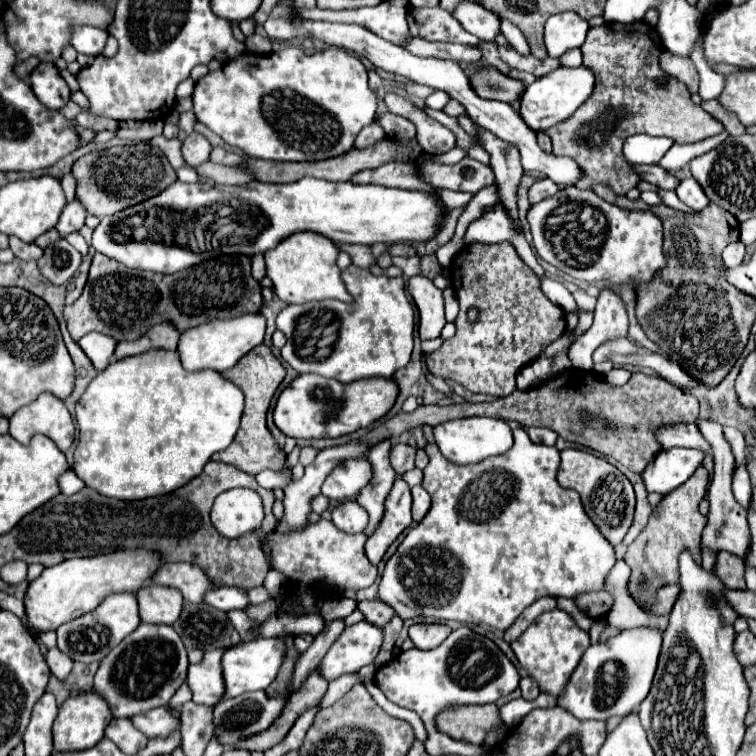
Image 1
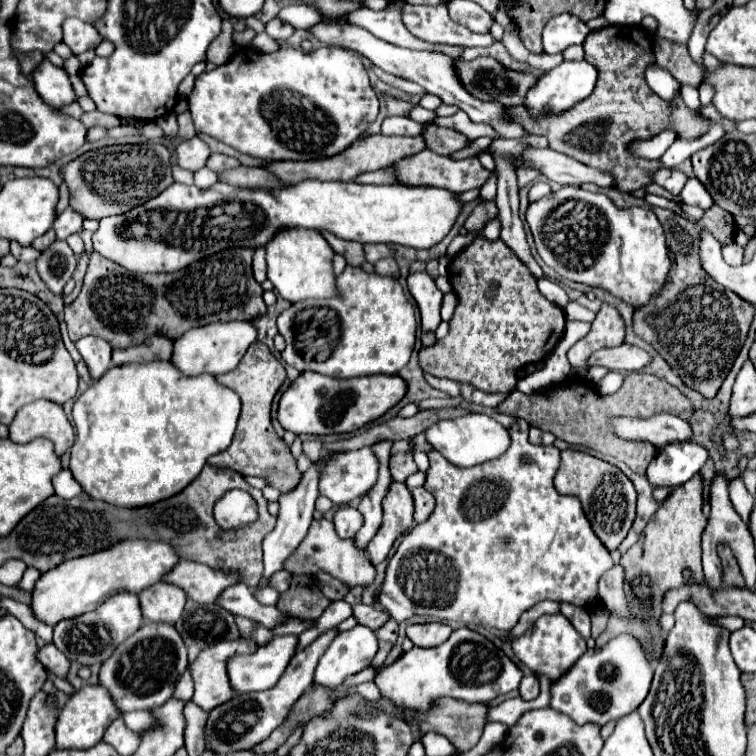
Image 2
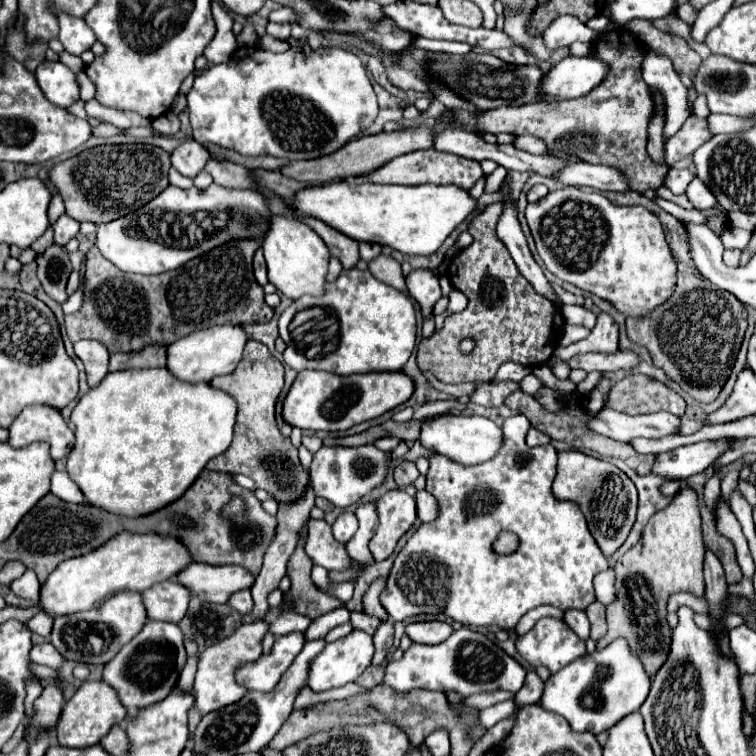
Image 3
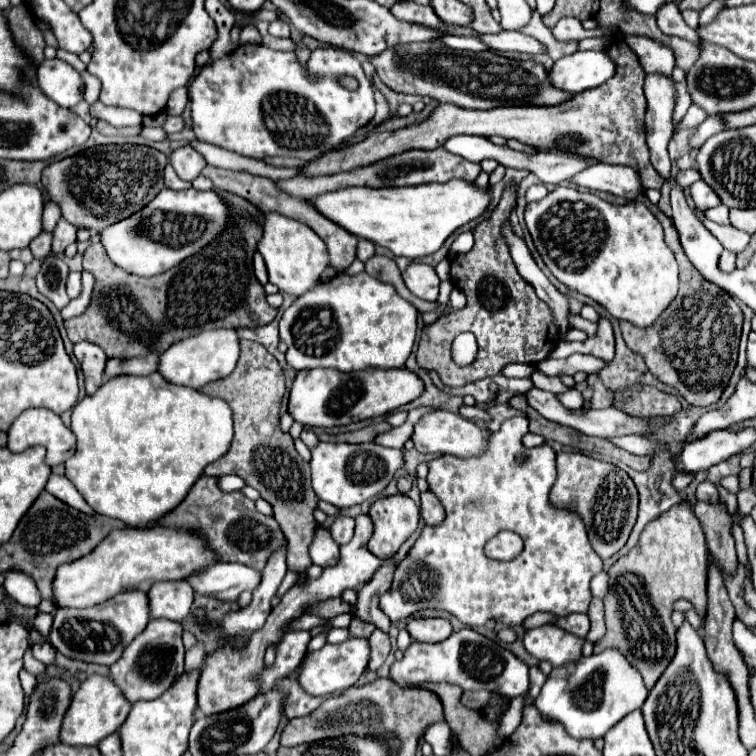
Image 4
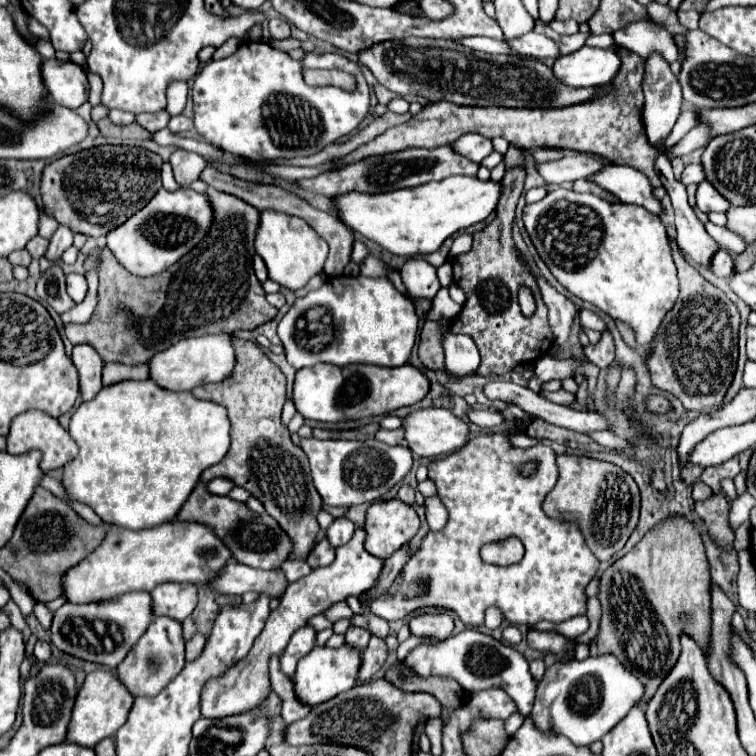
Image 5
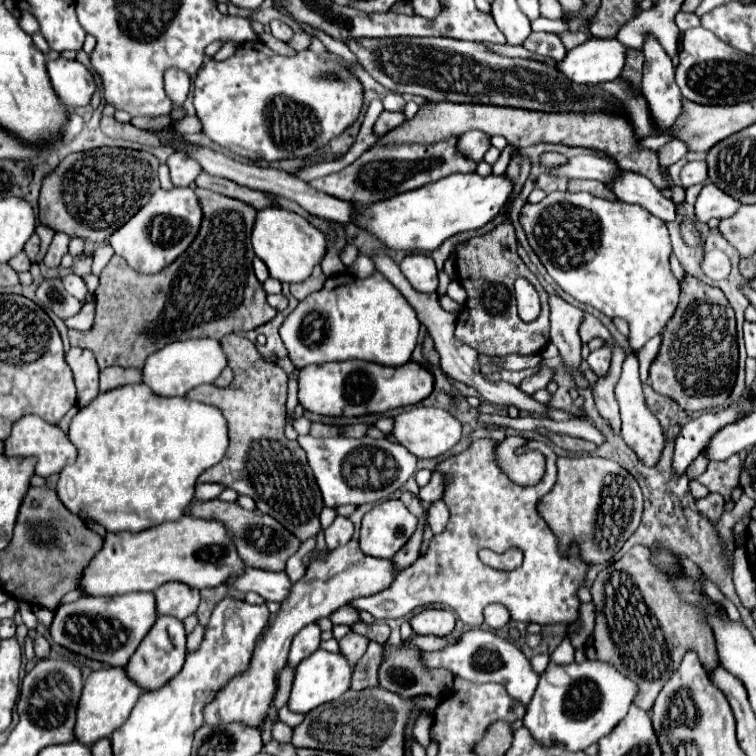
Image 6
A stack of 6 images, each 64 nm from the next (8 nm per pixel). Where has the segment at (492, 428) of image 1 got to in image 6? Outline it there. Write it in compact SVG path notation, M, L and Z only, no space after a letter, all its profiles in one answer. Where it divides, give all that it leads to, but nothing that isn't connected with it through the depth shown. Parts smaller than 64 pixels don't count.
M420 406L420 408L412 408L394 416L392 436L396 438L398 444L404 444L404 448L408 448L408 452L412 452L416 458L436 458L448 452L452 446L458 444L460 434L462 434L460 422L450 412L440 408Z

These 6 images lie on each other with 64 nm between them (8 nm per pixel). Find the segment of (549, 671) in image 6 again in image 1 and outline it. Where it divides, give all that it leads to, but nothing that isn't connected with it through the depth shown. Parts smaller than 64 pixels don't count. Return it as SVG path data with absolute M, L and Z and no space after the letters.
M648 626L622 630L618 636L608 638L608 642L590 646L576 666L576 672L572 672L568 688L564 688L564 692L558 696L558 706L572 712L572 716L578 720L608 720L610 716L628 716L650 692L660 646L662 632Z

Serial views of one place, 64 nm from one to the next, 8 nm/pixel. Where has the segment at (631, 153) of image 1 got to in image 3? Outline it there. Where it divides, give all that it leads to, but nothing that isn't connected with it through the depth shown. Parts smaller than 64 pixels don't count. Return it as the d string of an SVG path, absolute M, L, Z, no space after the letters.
M644 46L642 76L648 86L654 86L664 94L664 100L666 100L664 136L670 138L680 130L680 126L690 116L688 88L680 82L676 70L672 66L672 60L668 60L668 56L664 56L648 46Z

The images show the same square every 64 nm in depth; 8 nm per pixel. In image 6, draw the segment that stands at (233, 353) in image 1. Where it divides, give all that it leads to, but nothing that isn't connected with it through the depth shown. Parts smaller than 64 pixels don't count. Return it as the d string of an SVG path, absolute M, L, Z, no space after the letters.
M190 338L172 342L160 352L148 356L142 368L142 384L146 384L158 396L184 396L188 390L214 382L226 368L226 356L218 340L212 338Z

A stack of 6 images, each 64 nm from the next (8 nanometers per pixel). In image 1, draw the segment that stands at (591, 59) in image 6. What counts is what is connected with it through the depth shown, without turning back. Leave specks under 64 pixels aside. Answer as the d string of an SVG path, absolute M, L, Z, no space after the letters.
M560 66L556 68L554 72L538 78L534 84L530 84L520 100L520 116L522 120L534 130L546 130L554 124L558 124L560 120L566 120L570 118L576 108L592 94L592 88L594 88L594 74L590 68L586 66L578 66L578 68L566 68L566 66Z

